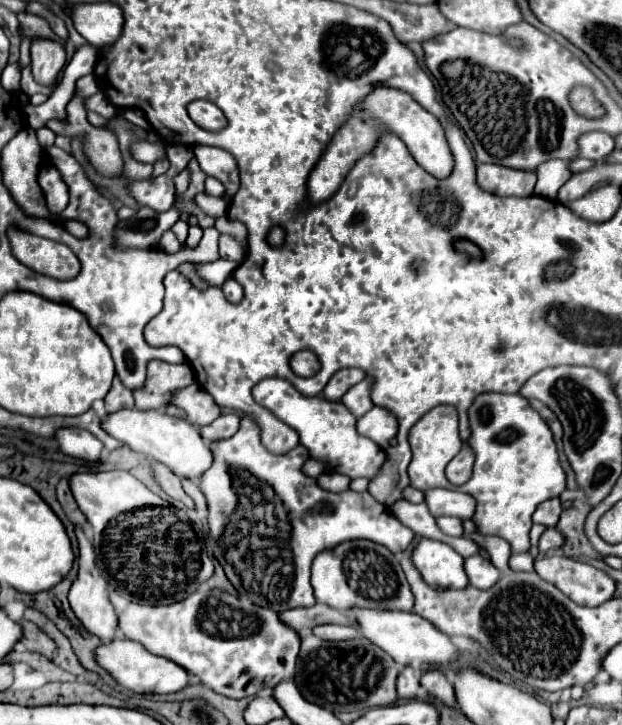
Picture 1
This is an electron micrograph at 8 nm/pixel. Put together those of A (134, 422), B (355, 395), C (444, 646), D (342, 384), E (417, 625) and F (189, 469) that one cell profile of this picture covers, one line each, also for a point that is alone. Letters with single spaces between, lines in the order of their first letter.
A F
B
C E
D

